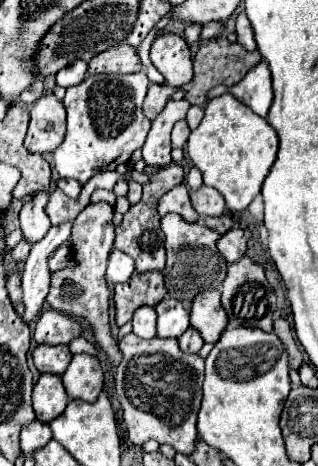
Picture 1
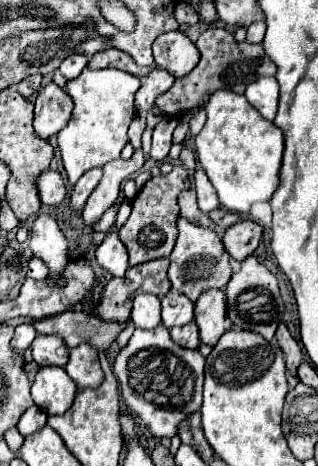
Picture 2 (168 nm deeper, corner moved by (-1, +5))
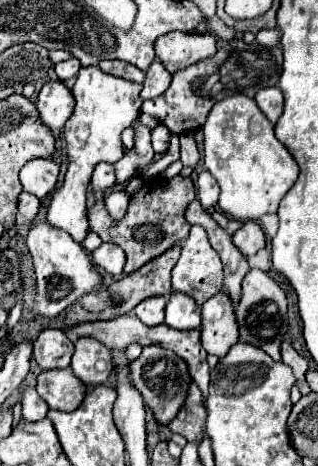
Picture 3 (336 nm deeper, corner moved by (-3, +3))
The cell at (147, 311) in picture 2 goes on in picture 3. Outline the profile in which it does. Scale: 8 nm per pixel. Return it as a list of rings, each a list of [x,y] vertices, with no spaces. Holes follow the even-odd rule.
[[[147,297],[133,311],[145,325],[157,325],[163,323],[165,305],[167,305],[167,297]]]

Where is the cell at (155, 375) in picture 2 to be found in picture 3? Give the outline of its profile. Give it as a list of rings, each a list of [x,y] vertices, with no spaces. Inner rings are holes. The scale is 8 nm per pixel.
[[[147,345],[143,347],[143,353],[129,363],[129,373],[135,389],[143,395],[145,405],[153,411],[157,423],[169,425],[169,421],[173,421],[179,409],[185,405],[185,399],[189,395],[191,375],[187,363],[169,349],[163,349],[159,345]]]

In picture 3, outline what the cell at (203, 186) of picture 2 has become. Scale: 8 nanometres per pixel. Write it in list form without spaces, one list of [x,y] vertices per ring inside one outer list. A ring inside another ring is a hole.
[[[201,171],[197,177],[197,199],[201,201],[205,211],[209,211],[217,205],[219,193],[221,193],[221,189],[219,189],[219,183],[215,181],[215,177],[211,177],[211,173],[207,173],[207,171]]]

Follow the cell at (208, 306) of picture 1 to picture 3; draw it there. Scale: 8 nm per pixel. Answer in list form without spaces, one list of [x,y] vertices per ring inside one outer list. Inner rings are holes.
[[[217,293],[201,305],[201,343],[207,353],[223,357],[239,341],[239,329],[233,315],[233,301]]]

